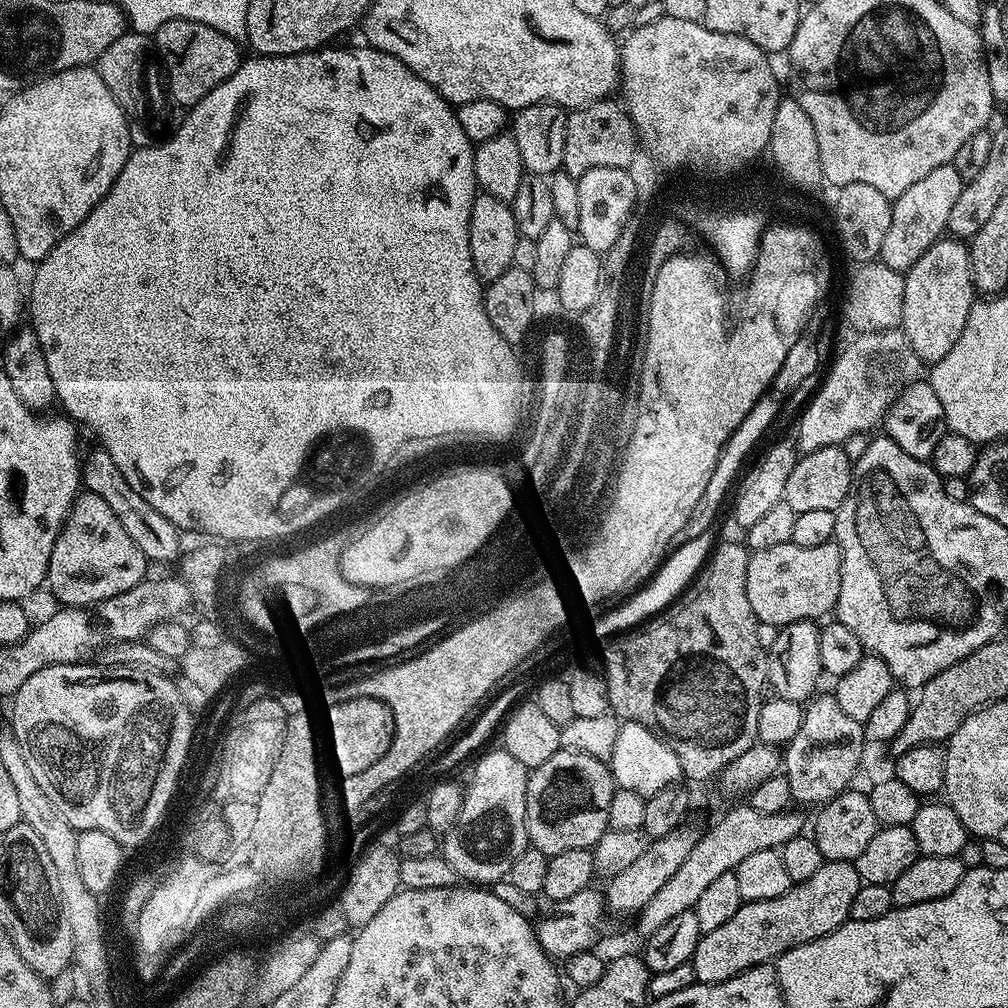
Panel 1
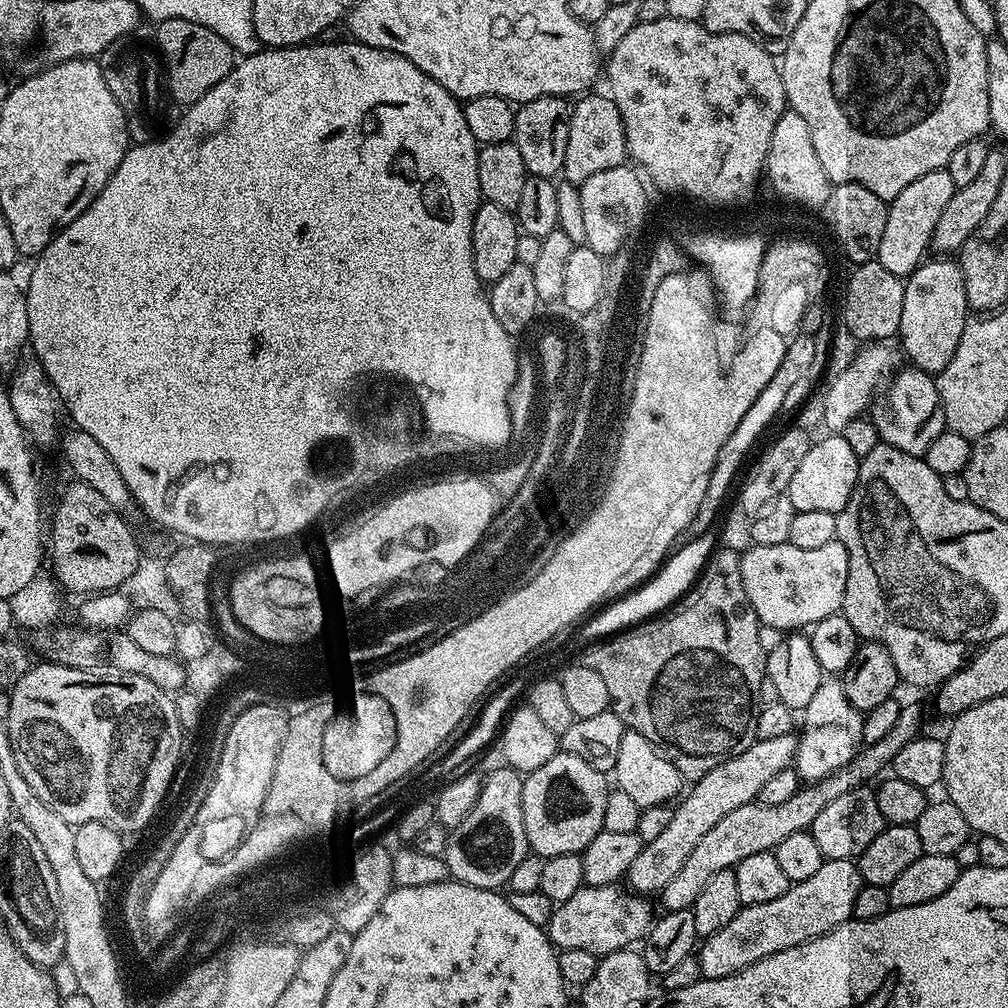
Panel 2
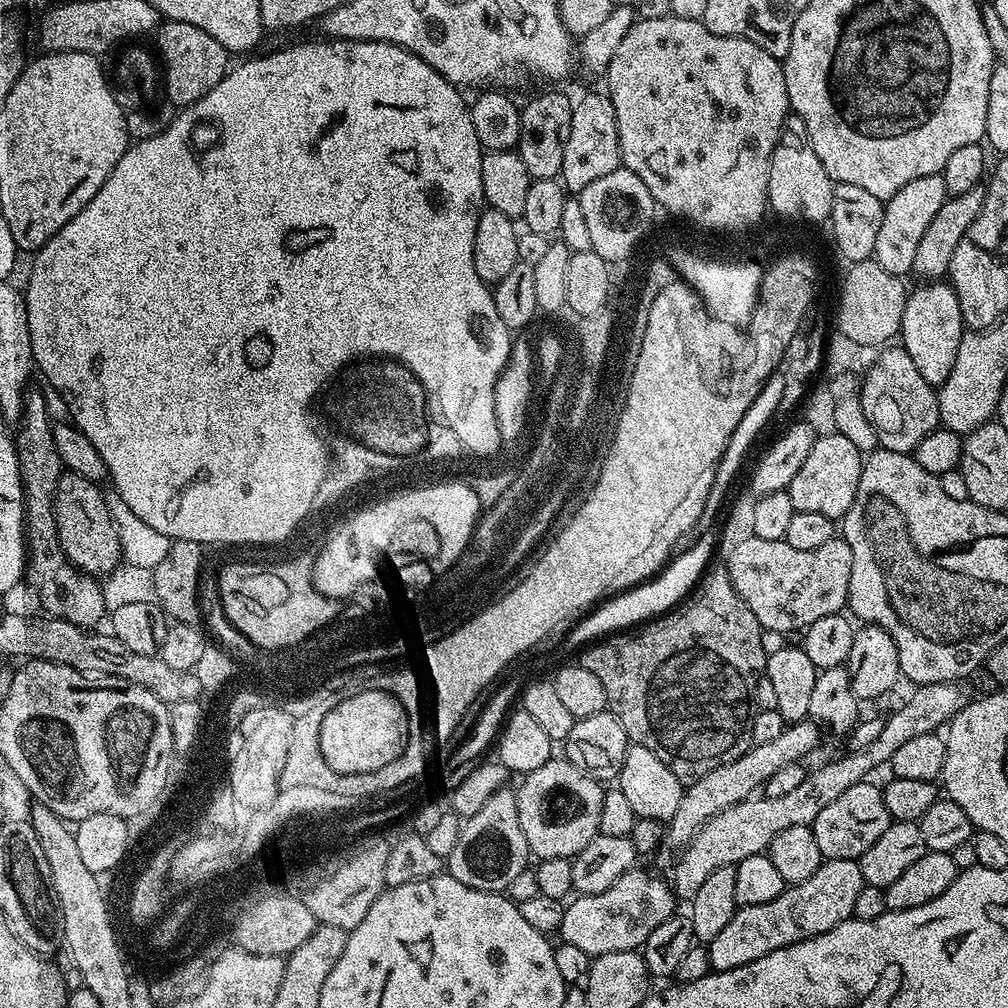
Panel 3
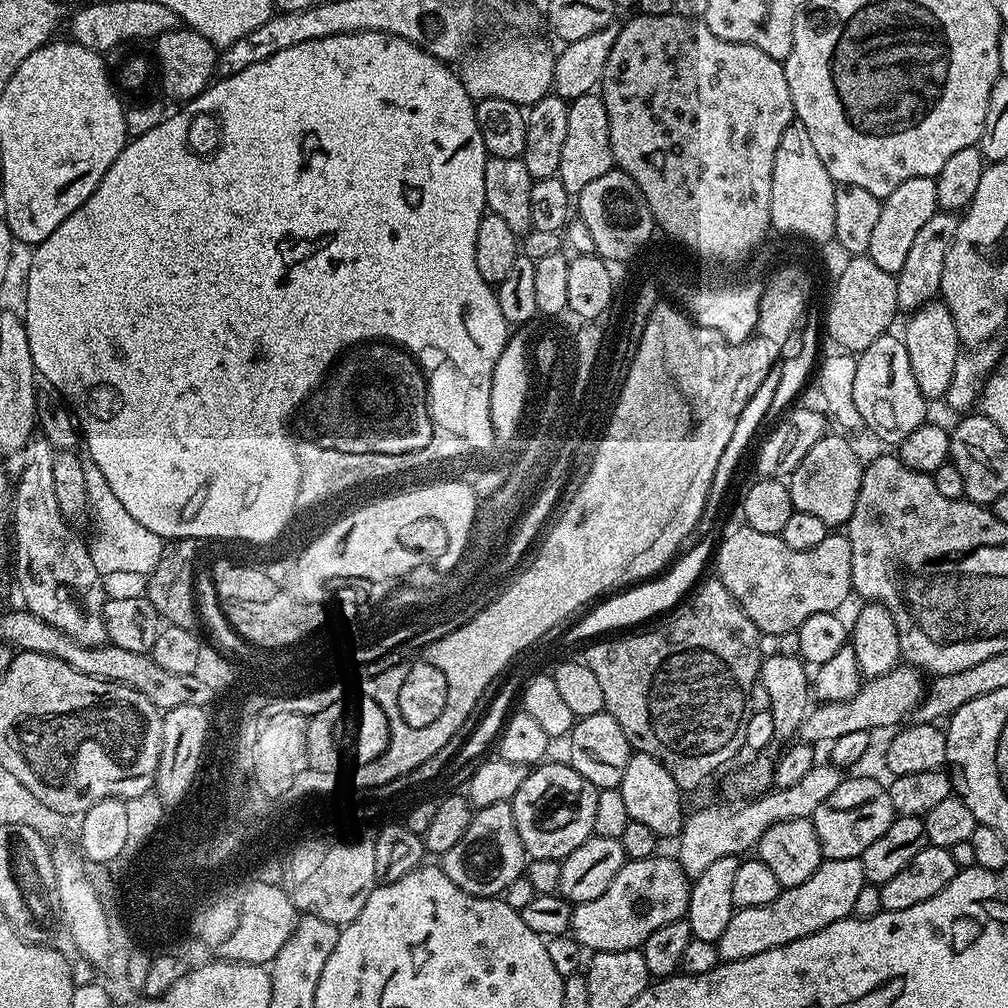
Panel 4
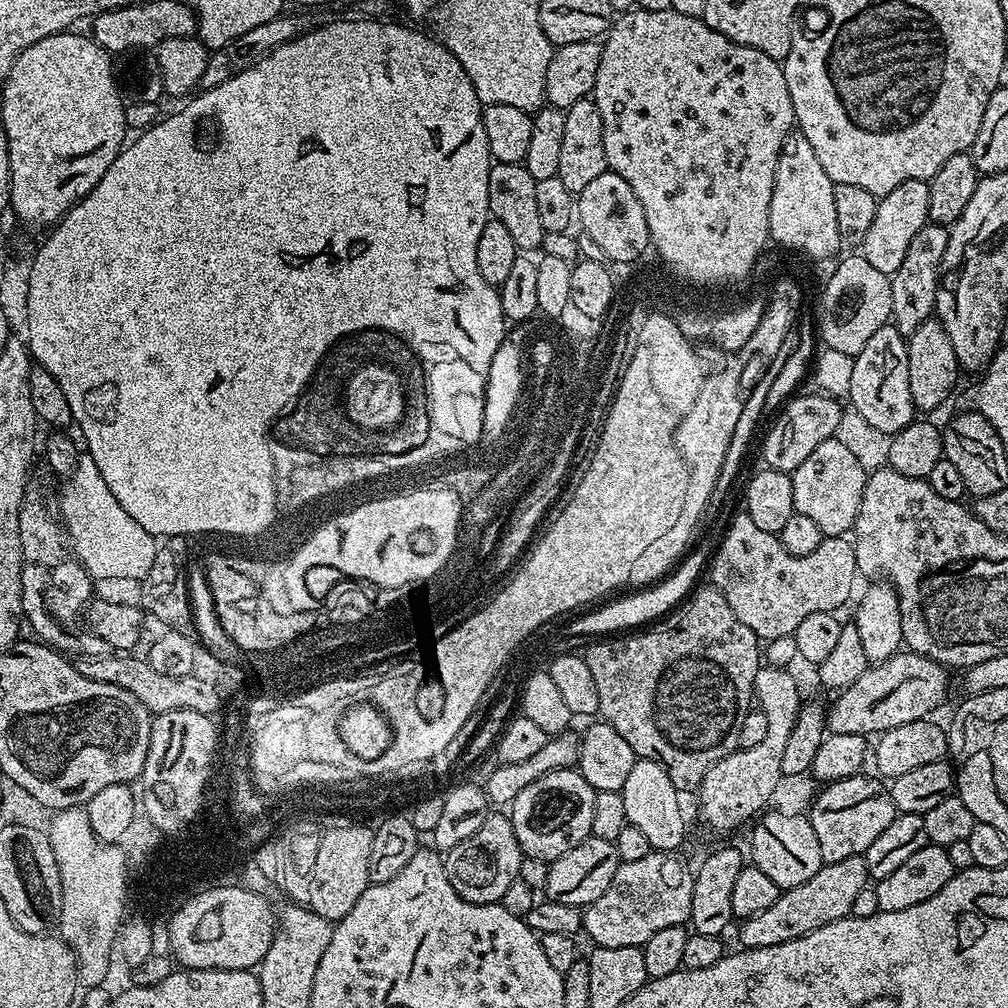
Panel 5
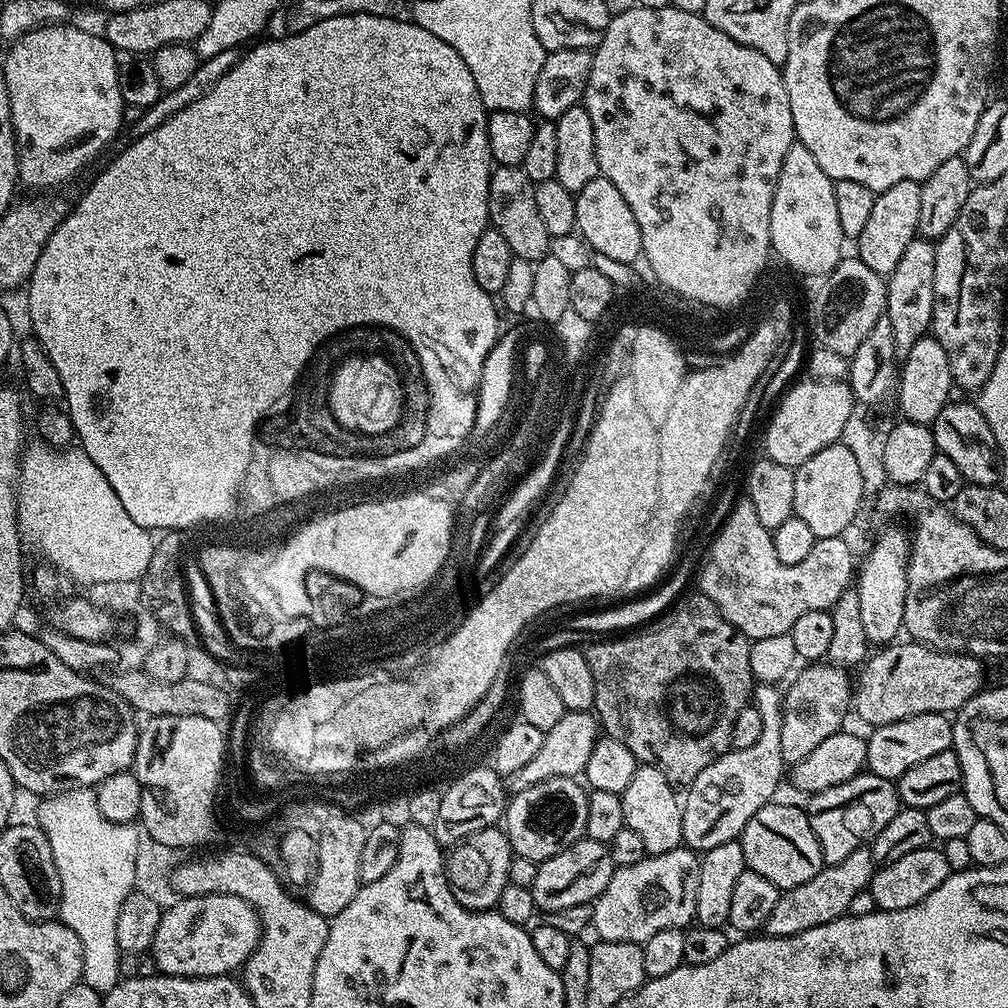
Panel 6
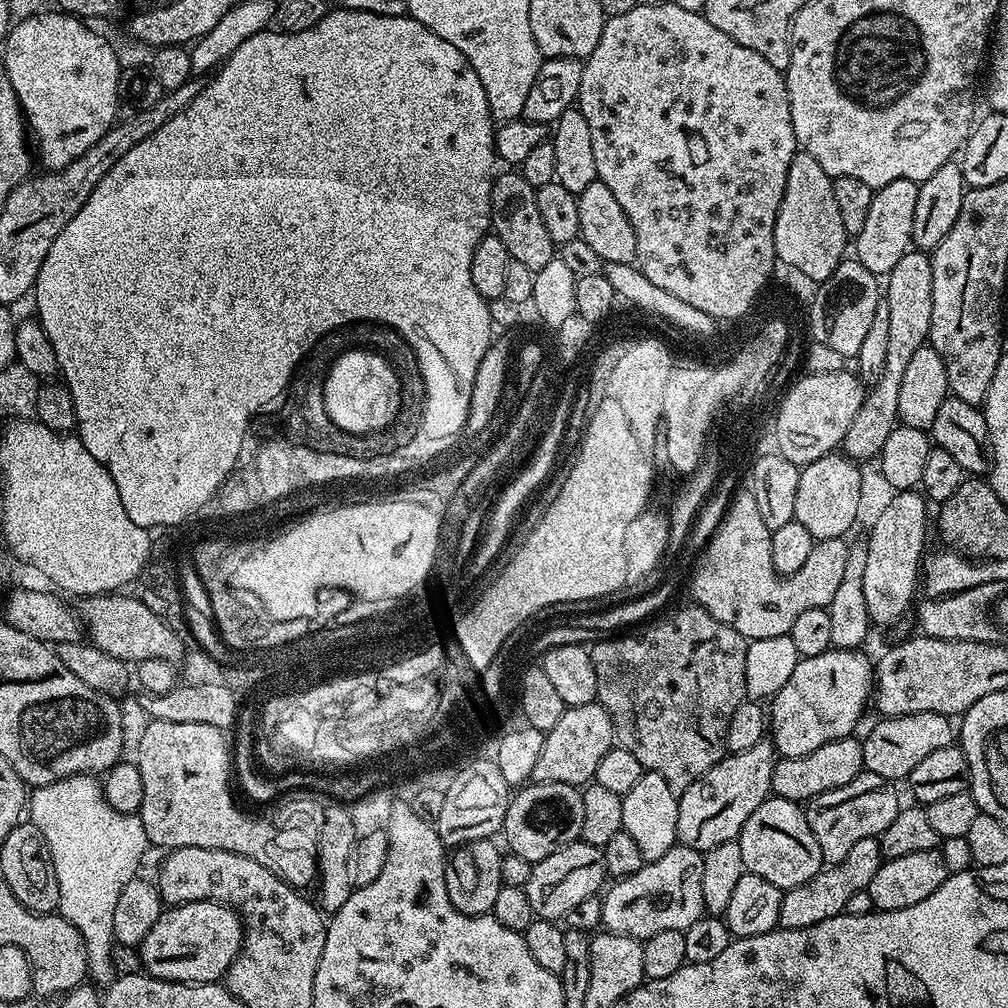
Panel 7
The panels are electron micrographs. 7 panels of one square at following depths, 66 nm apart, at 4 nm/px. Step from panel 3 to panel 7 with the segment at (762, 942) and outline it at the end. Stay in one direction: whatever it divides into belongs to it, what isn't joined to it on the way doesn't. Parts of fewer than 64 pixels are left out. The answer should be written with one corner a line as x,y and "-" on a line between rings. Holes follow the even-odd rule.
875,836
862,838
862,842
857,842
850,854
842,858
842,862
821,867
820,872
810,878
810,882
802,882
802,886
794,886
783,893
779,927
798,930
841,915
853,894
868,889
884,861
879,839

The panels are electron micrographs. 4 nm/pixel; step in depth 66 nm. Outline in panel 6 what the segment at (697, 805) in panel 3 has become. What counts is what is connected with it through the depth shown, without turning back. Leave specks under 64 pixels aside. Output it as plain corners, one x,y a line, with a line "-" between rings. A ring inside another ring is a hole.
913,640
905,641
885,645
877,651
879,652
877,656
876,653
869,655
859,669
860,677
855,677
850,708
854,716
856,712
857,718
865,720
868,726
898,722
914,714
930,714
931,712
955,714
963,709
966,702
970,702
970,698
974,698
977,692
985,687
985,661
981,657
970,656
966,652
942,652

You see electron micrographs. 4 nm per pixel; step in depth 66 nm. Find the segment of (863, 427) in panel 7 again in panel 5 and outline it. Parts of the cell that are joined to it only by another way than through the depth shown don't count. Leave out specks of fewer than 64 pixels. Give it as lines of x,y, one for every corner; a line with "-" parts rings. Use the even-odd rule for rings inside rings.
927,223
914,234
910,246
906,250
906,258
902,266
890,277
890,302
892,303
891,323
905,338
914,334
922,322
933,319
936,310
936,295
940,285
940,267
946,250
949,229
943,224

